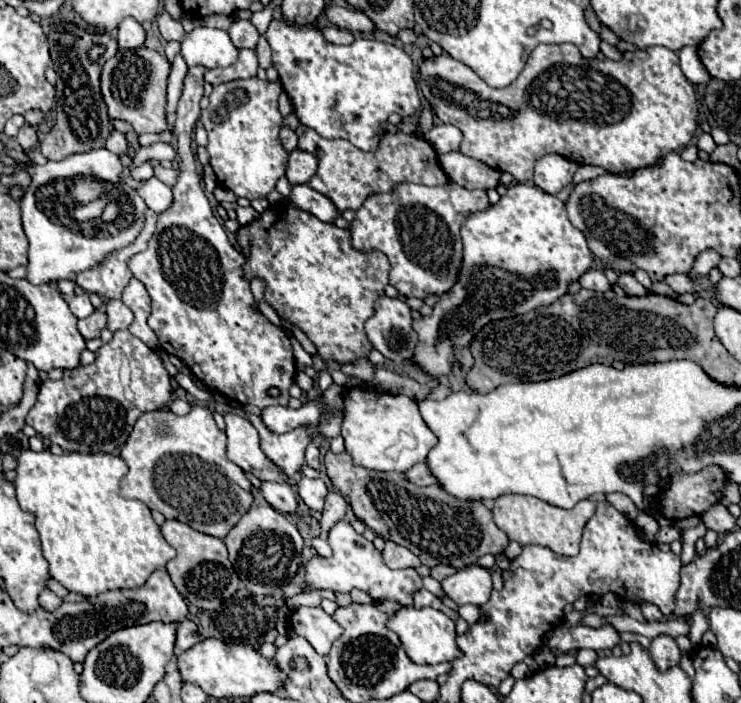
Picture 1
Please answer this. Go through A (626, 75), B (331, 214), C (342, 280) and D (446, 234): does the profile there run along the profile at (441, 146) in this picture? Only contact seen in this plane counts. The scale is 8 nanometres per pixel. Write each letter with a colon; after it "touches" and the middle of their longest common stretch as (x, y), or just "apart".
A: touches (455, 127)
B: apart
C: apart
D: apart

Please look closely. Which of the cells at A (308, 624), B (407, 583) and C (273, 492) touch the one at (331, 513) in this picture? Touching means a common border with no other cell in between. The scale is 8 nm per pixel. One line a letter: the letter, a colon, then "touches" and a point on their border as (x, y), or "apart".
A: apart
B: touches (332, 527)
C: apart

